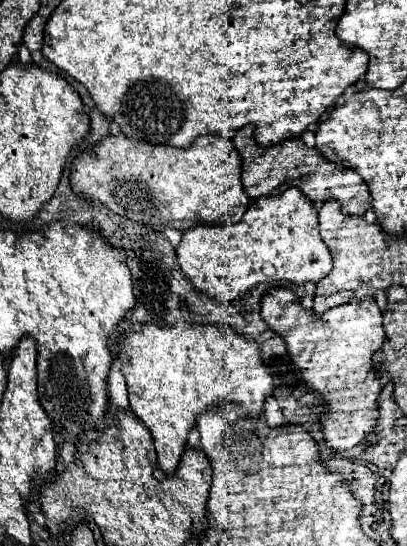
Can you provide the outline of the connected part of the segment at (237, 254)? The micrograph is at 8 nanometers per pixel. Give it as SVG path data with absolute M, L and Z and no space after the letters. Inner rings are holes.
M296 187L276 197L254 199L238 223L196 225L184 231L176 257L192 287L220 303L232 303L266 281L318 285L332 269L330 251L318 233L318 211Z

